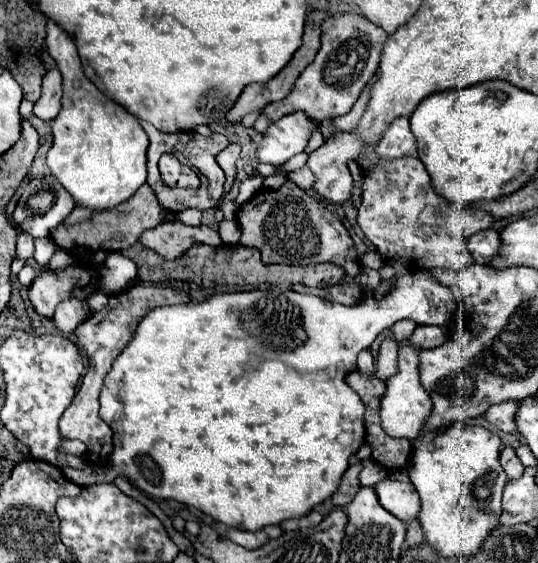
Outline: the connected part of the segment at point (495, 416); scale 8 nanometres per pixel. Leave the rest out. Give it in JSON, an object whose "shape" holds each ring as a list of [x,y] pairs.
{"shape":[[[509,400],[509,402],[505,402],[505,404],[497,404],[497,406],[489,408],[489,410],[483,414],[483,418],[485,418],[487,422],[491,422],[493,426],[497,426],[501,432],[515,434],[517,428],[515,428],[515,424],[513,424],[513,412],[517,412],[517,404],[519,404],[519,402],[515,402],[515,400]]]}

